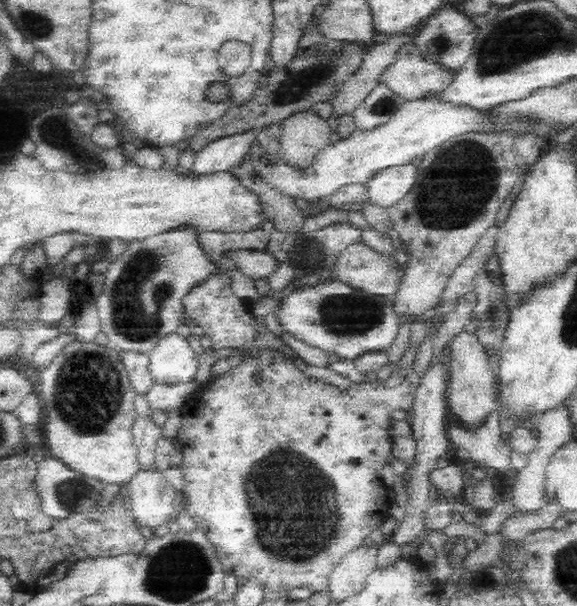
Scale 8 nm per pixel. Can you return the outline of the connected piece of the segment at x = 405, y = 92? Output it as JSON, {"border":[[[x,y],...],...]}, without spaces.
{"border":[[[414,40],[397,45],[397,49],[393,51],[391,56],[393,59],[385,67],[381,67],[381,71],[373,79],[373,87],[385,86],[388,90],[403,96],[404,101],[441,95],[452,79],[449,73],[441,70],[439,64],[434,64],[424,58]]]}

